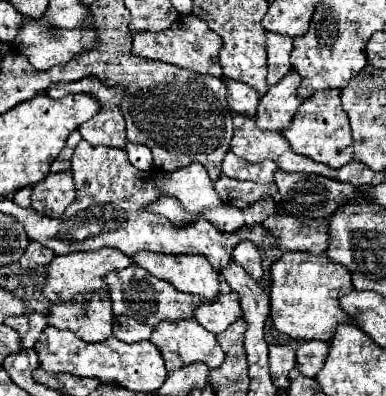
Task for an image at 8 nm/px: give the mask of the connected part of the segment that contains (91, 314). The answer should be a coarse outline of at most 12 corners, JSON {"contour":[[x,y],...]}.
{"contour":[[110,295],[52,305],[48,323],[88,343],[112,335]]}

